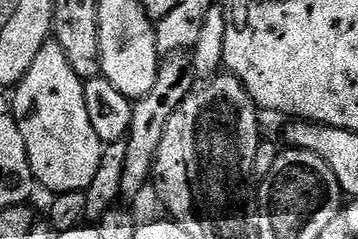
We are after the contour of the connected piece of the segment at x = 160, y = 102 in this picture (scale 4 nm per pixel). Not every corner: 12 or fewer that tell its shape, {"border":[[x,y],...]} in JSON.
{"border":[[191,55],[161,63],[132,106],[121,197],[149,187],[166,122],[198,79]]}

